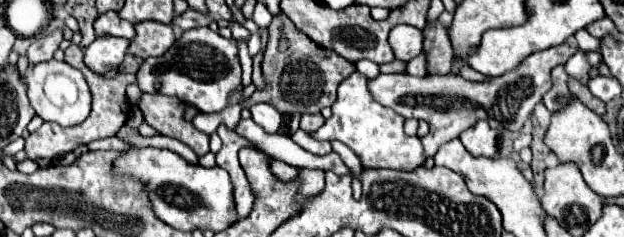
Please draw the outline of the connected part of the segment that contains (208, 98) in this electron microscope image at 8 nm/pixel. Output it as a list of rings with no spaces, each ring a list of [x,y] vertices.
[[[233,19],[232,39],[225,39],[209,27],[195,27],[183,33],[181,39],[163,55],[149,57],[137,71],[137,85],[145,93],[163,93],[201,109],[203,113],[217,113],[227,107],[227,95],[241,85],[238,41],[247,41],[251,33]]]

